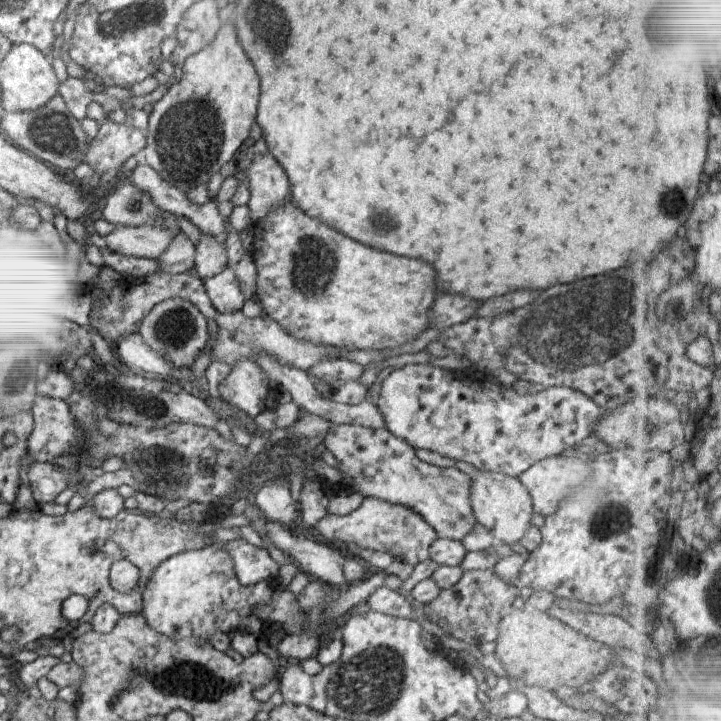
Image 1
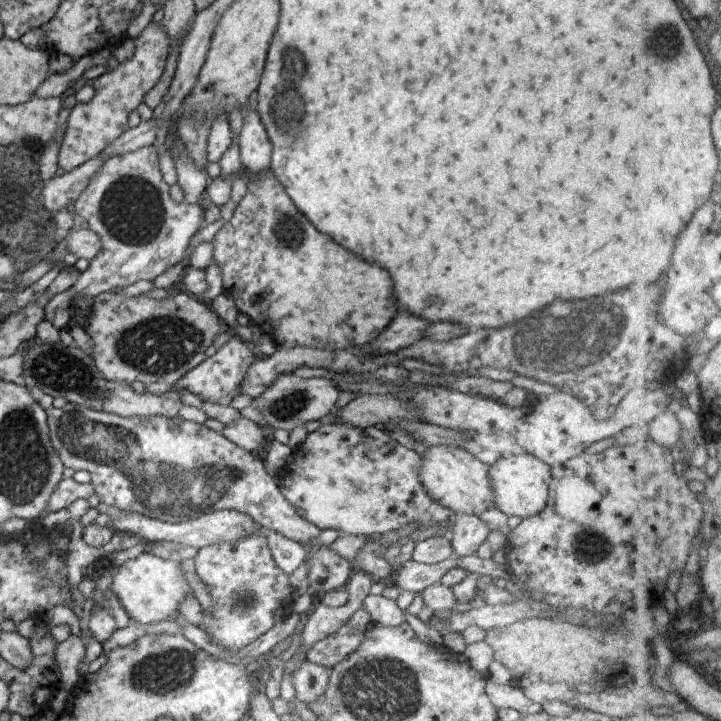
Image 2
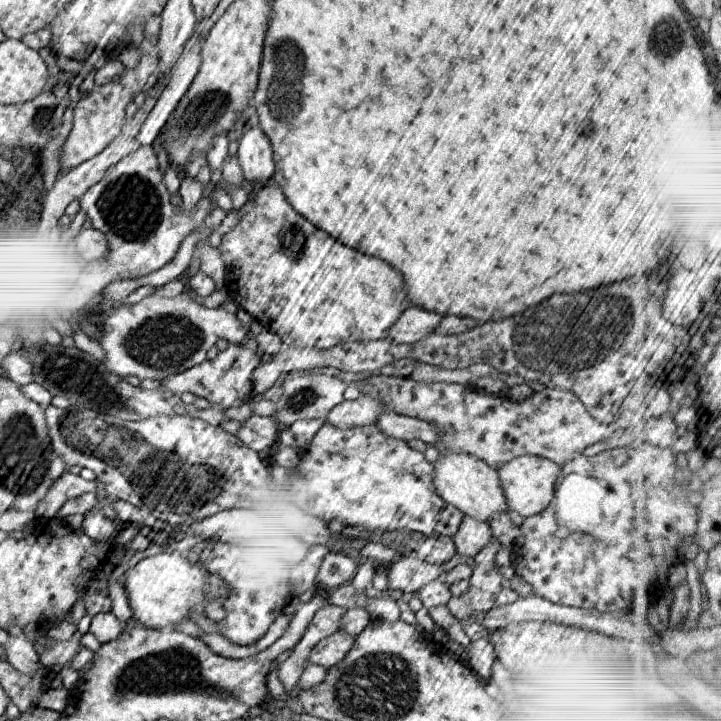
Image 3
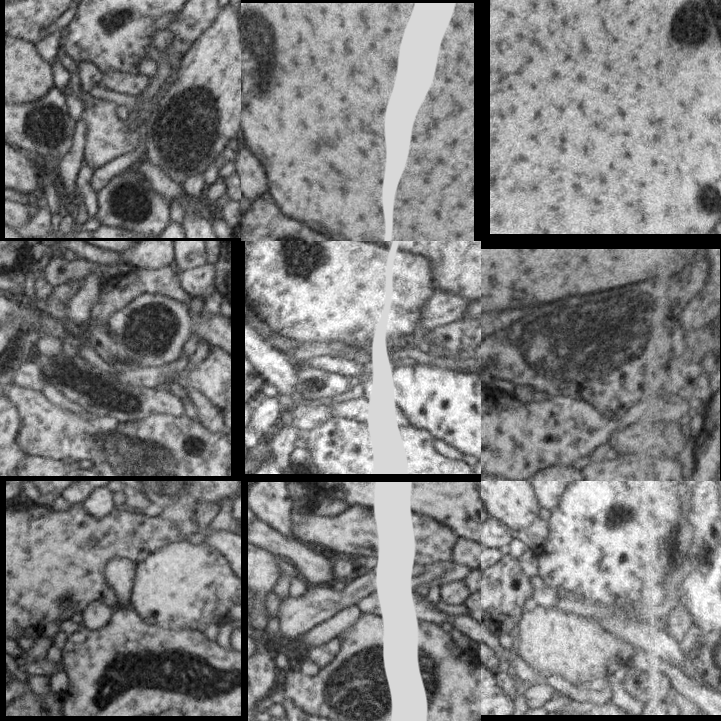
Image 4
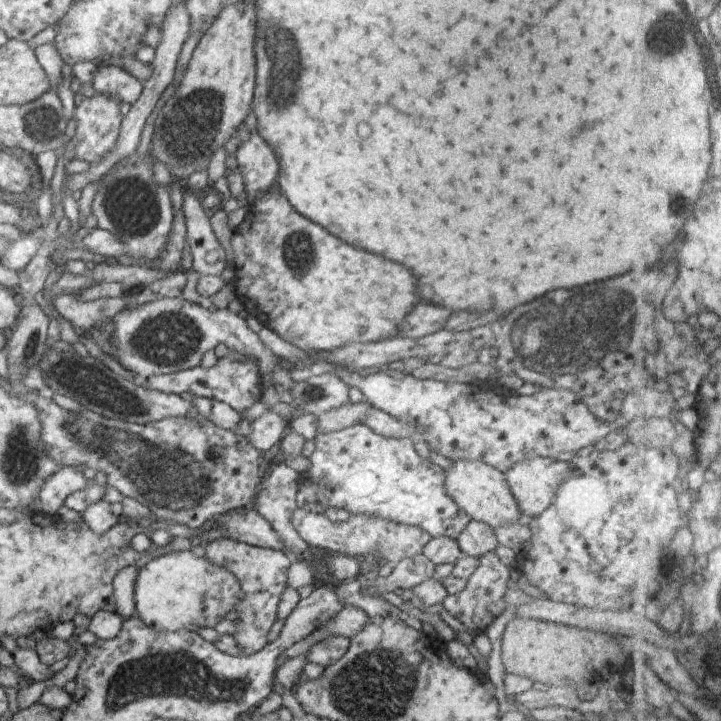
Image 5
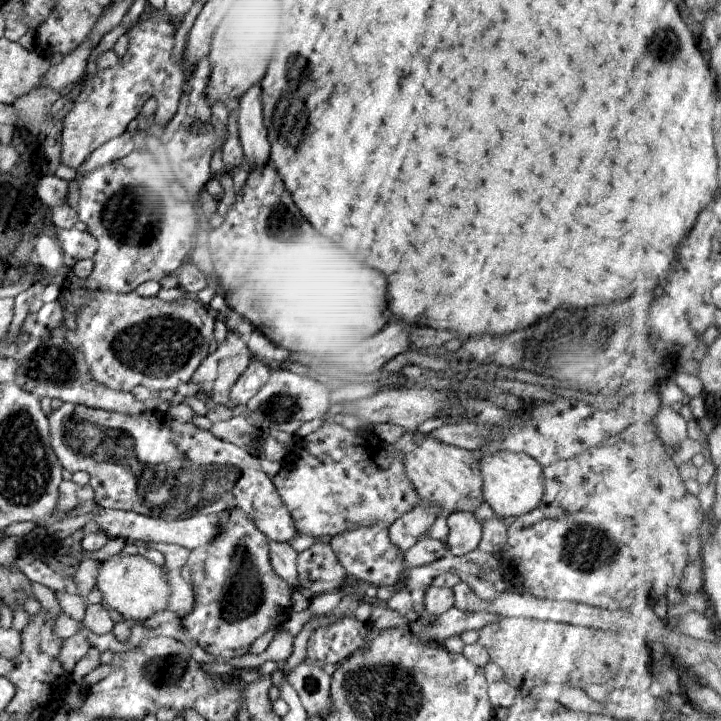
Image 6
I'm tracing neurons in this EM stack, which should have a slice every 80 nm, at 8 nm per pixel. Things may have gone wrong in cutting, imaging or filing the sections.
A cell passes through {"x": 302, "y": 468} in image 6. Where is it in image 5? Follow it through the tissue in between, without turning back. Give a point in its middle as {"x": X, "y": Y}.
{"x": 354, "y": 468}

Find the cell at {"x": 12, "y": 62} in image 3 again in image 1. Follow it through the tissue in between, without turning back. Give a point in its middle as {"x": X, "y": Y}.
{"x": 28, "y": 82}

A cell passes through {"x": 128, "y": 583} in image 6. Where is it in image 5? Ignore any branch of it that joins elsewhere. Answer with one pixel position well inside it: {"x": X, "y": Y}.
{"x": 180, "y": 591}

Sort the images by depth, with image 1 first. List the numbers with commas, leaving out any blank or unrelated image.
1, 4, 5, 3, 2, 6

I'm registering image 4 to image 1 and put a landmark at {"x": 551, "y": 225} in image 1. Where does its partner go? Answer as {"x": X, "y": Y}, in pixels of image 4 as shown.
{"x": 578, "y": 220}

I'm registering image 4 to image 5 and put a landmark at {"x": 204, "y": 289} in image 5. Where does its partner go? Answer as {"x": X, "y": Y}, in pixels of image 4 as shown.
{"x": 185, "y": 283}

